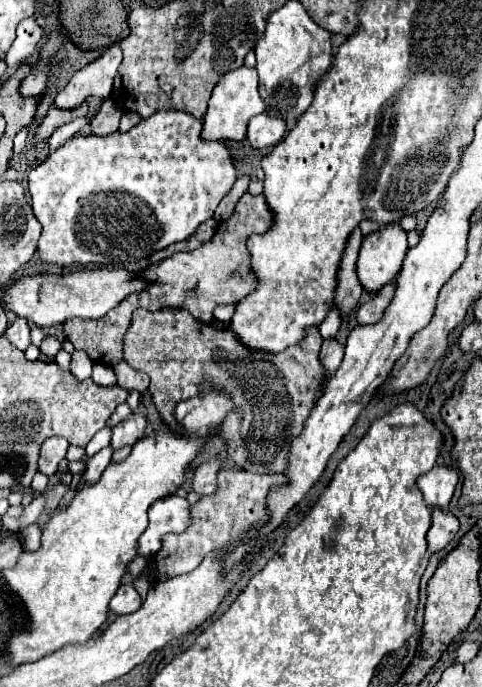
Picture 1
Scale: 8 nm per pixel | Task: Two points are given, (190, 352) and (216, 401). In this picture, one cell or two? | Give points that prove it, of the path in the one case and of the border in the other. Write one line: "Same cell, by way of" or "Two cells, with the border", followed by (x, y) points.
Two cells, with the border (176, 410), (179, 403), (200, 397), (206, 390), (216, 389), (227, 392), (234, 407), (229, 411), (225, 420), (217, 428), (214, 428), (213, 435)

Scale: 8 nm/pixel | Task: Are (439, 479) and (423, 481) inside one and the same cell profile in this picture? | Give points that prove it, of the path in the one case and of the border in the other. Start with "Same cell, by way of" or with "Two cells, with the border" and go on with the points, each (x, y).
Same cell, by way of (431, 482)

